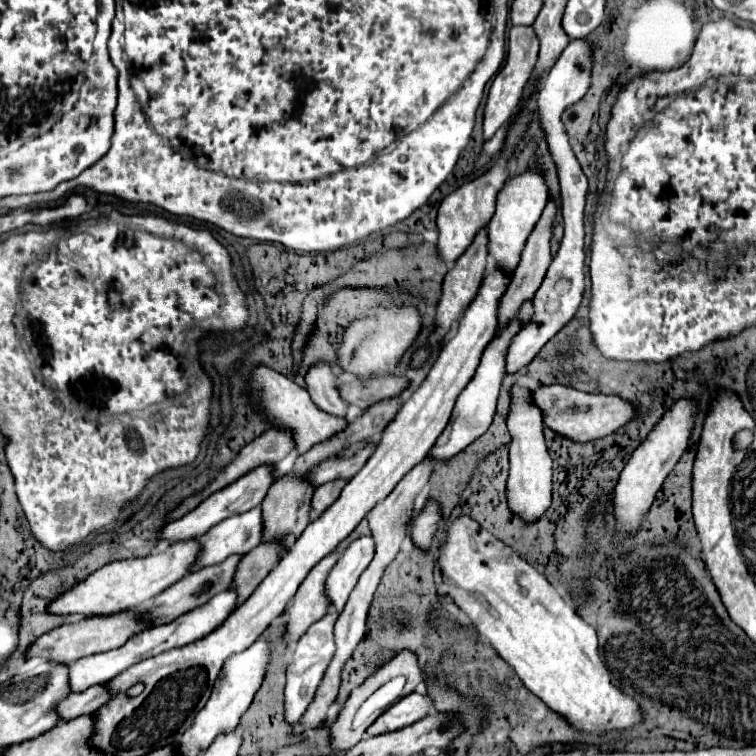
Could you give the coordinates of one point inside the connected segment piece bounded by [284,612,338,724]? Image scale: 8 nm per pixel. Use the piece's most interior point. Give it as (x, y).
(313, 652)

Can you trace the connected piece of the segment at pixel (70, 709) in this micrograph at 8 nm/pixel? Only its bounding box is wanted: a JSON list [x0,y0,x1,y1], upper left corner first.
[56,684,110,722]

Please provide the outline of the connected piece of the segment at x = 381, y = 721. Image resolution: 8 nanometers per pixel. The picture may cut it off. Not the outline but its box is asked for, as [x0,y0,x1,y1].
[368,692,430,736]

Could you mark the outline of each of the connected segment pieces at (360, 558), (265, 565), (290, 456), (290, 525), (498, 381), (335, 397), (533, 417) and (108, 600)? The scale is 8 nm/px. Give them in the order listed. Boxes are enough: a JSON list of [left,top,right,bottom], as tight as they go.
[[324,536,374,614],[232,546,280,604],[273,438,298,474],[262,478,314,542],[430,300,534,460],[304,360,348,416],[506,388,552,522],[48,542,200,618]]

